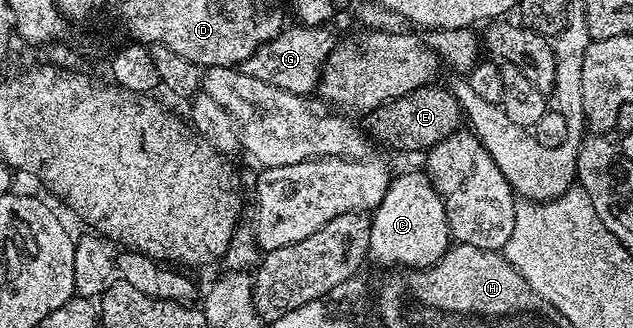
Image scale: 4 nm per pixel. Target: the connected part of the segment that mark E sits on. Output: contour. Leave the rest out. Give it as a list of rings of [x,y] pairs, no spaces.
[[[427,85],[417,87],[400,97],[381,103],[373,111],[365,112],[360,126],[371,140],[383,143],[386,147],[403,147],[406,151],[425,152],[439,143],[444,137],[459,128],[464,112],[456,97],[445,86]]]

